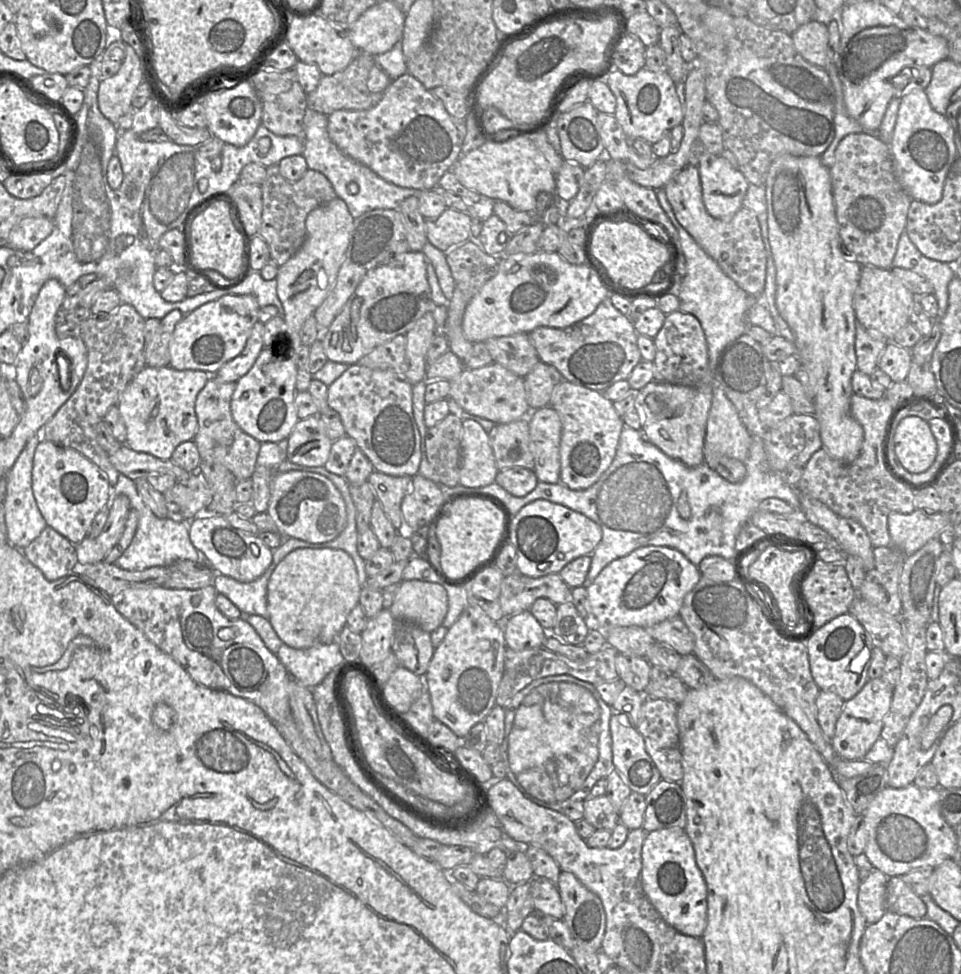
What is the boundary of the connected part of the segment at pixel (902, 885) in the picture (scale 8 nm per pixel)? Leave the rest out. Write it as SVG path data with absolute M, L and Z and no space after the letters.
M891 877L886 885L887 909L914 919L926 917L927 908L921 897L918 896L902 879Z

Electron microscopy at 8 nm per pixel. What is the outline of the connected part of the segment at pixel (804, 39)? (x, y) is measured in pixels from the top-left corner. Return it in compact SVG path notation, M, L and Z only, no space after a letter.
M811 21L801 26L792 35L796 51L810 64L825 67L828 64L828 27L824 23Z

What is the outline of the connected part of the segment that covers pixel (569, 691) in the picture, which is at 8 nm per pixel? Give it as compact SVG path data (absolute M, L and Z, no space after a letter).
M549 682L534 688L523 700L522 704L516 709L513 725L507 737L507 778L511 781L526 797L532 797L531 801L537 805L556 811L563 810L576 800L585 800L582 793L584 782L592 768L599 759L599 738L601 733L601 709L594 695L586 688L570 682Z

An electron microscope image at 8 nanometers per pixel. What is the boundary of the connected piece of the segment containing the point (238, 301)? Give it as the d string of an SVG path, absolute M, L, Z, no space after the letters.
M225 295L203 304L175 325L169 340L169 366L177 370L201 370L216 373L241 354L254 325L259 322L260 305L253 295Z

